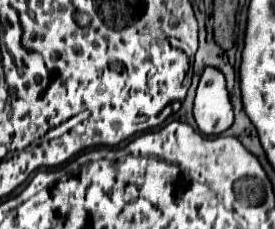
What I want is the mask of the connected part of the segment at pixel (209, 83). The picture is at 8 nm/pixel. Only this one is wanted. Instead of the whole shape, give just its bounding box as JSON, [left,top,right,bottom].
[193,68,233,136]

